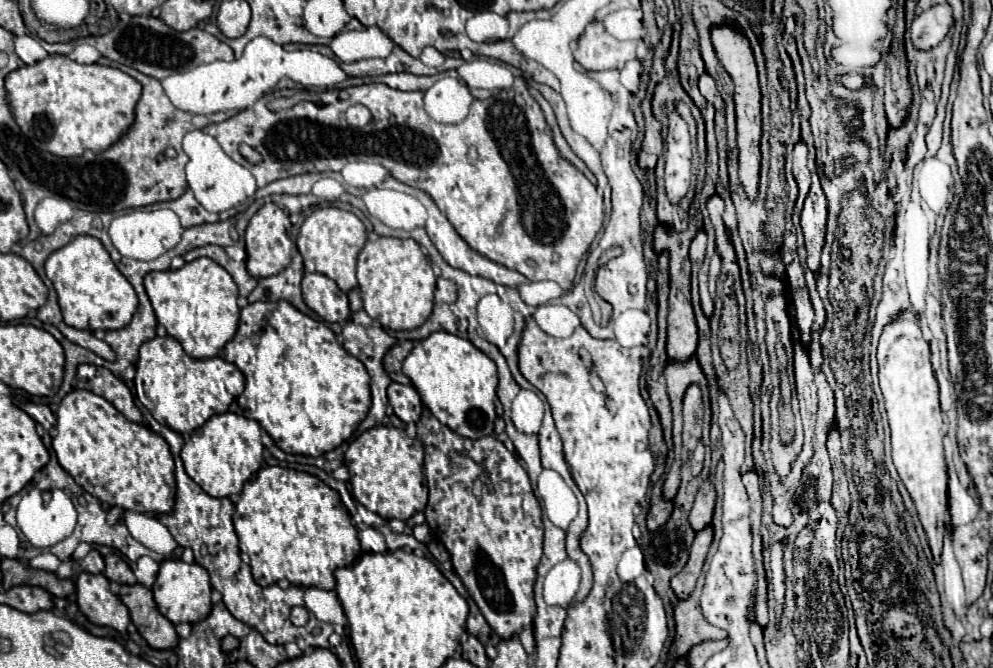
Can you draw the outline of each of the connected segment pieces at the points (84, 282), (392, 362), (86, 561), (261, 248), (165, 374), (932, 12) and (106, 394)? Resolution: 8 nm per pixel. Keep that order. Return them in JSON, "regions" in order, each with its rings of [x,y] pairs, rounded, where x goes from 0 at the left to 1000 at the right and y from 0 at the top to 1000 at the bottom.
{"regions":[[[[76,353],[67,368],[55,374],[45,392],[45,407],[57,434],[65,485],[78,494],[120,494],[132,482],[138,464],[134,428],[94,353]]],[[[408,509],[406,518],[398,515],[398,518],[388,530],[388,539],[386,539],[386,542],[388,542],[388,554],[392,557],[392,563],[394,563],[396,572],[414,575],[414,569],[412,569],[410,563],[406,563],[406,554],[404,554],[404,545],[406,545],[406,539],[412,533],[414,521],[416,521],[416,512]]],[[[92,823],[84,838],[78,841],[80,856],[90,856],[90,859],[102,859],[104,856],[104,835],[98,823]]],[[[271,302],[267,305],[253,329],[251,338],[247,344],[247,374],[249,374],[249,407],[255,416],[269,416],[269,413],[277,413],[283,404],[287,404],[293,395],[293,332],[291,332],[291,320],[287,314],[283,314],[279,305]]],[[[172,503],[146,512],[140,522],[136,551],[137,596],[154,620],[160,635],[166,635],[180,650],[194,647],[202,641],[202,635],[206,635],[212,623],[229,617],[231,605],[247,581],[247,566],[237,545],[221,533],[208,539],[194,539]]],[[[954,3],[938,9],[925,21],[917,39],[917,63],[923,75],[938,75],[950,63],[960,36],[958,12]]],[[[82,545],[82,551],[78,551],[78,581],[104,593],[126,626],[130,626],[132,632],[144,635],[144,620],[136,608],[132,584],[126,578],[122,566],[114,563],[108,551],[100,551],[94,545]]]]}

